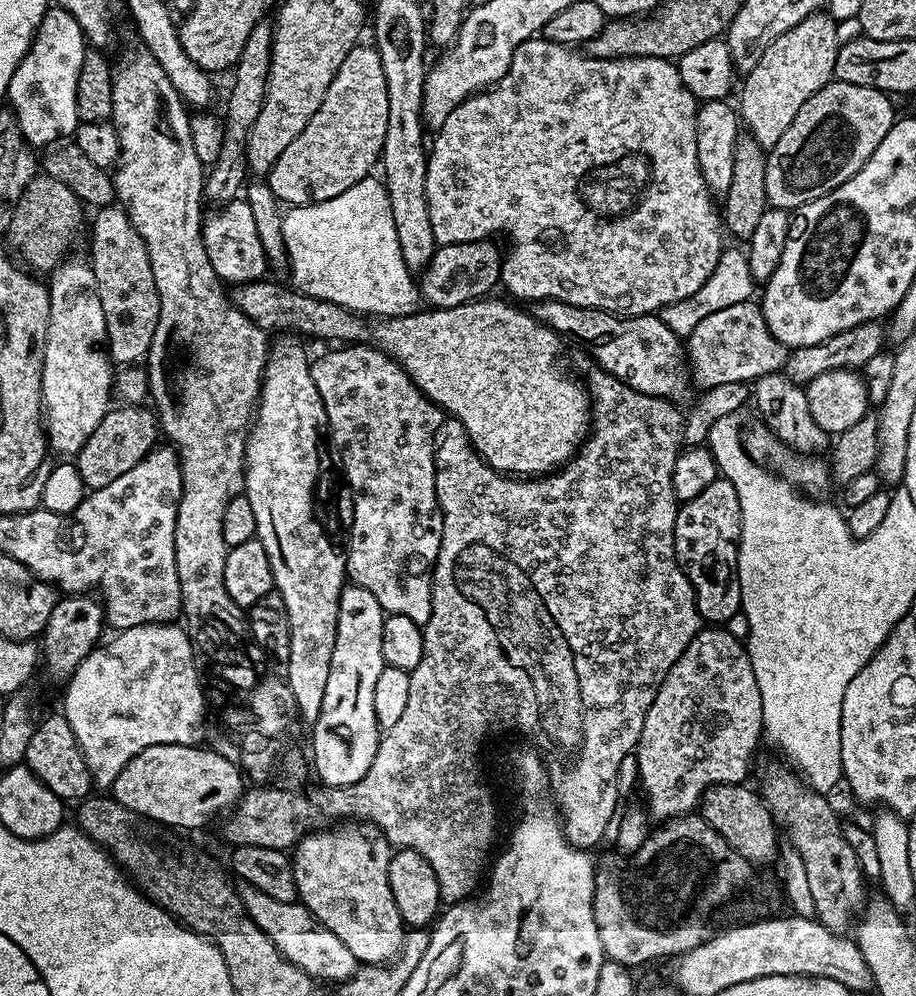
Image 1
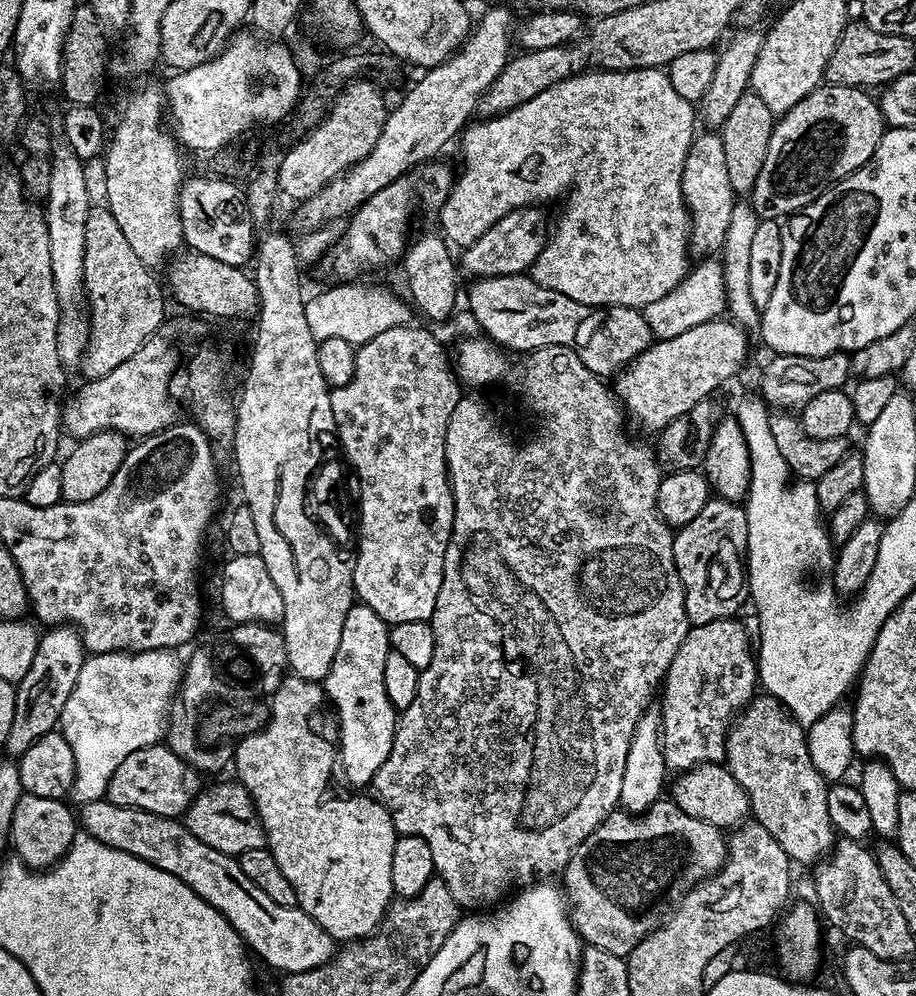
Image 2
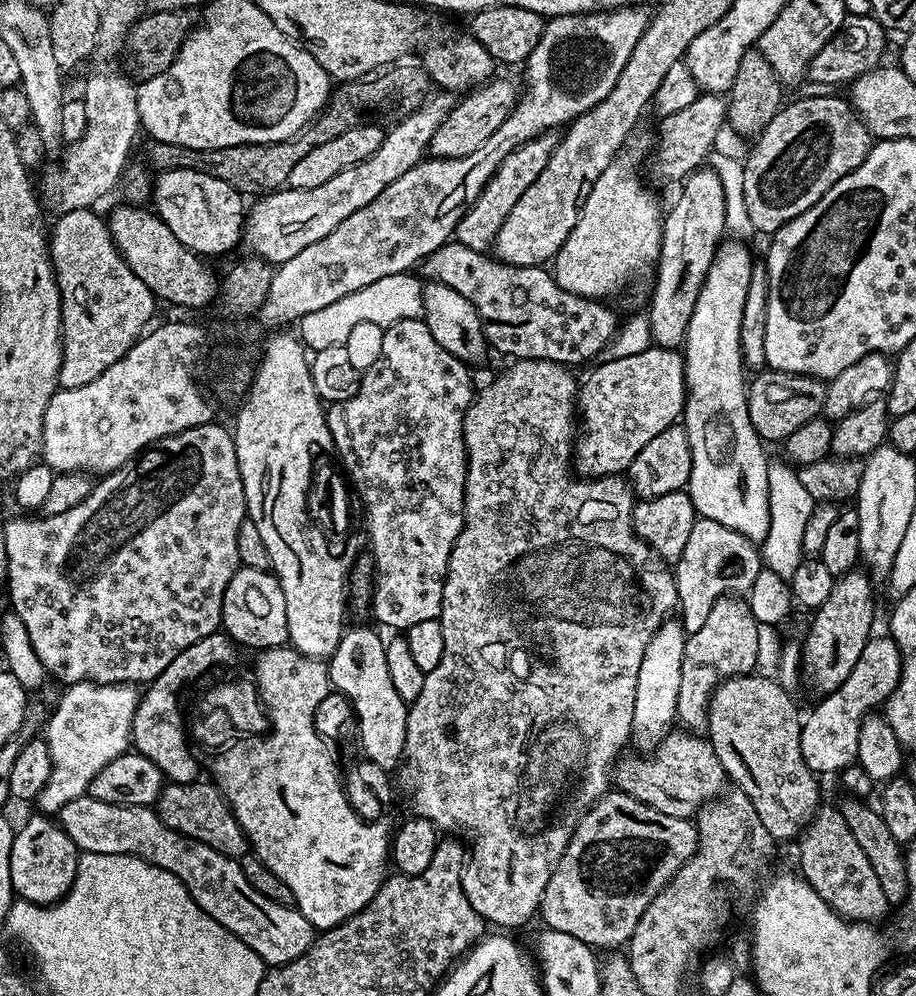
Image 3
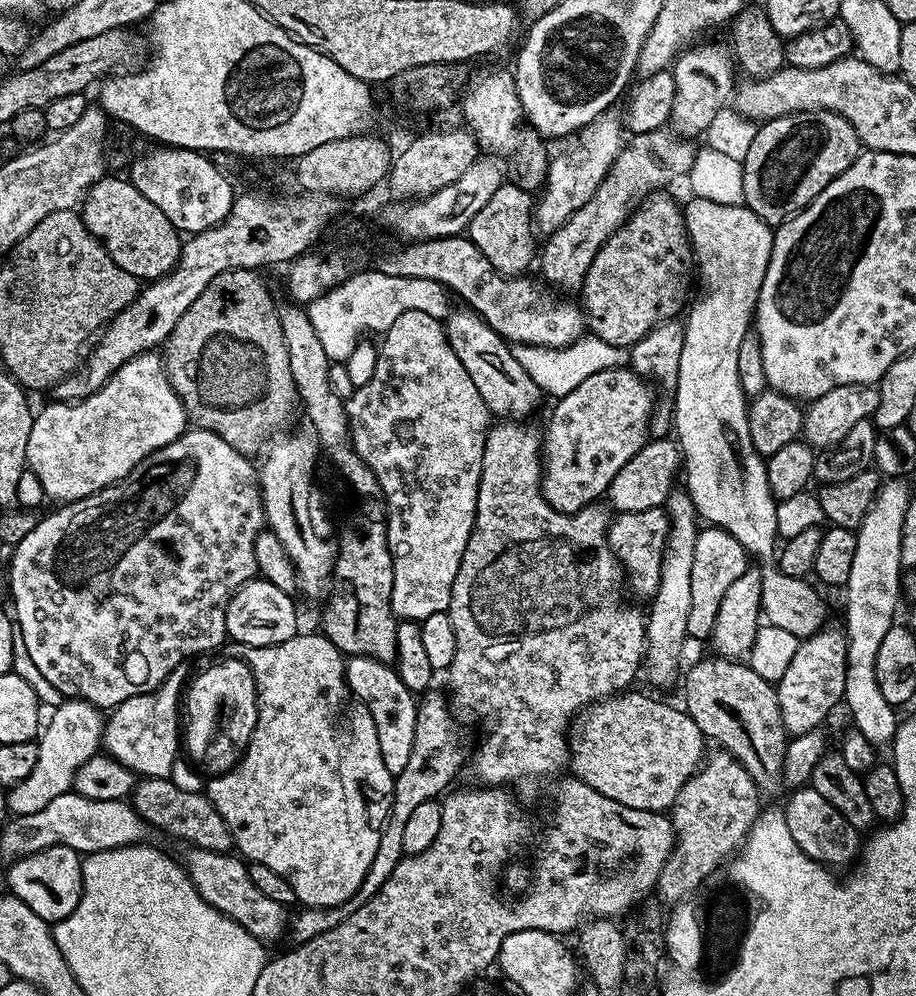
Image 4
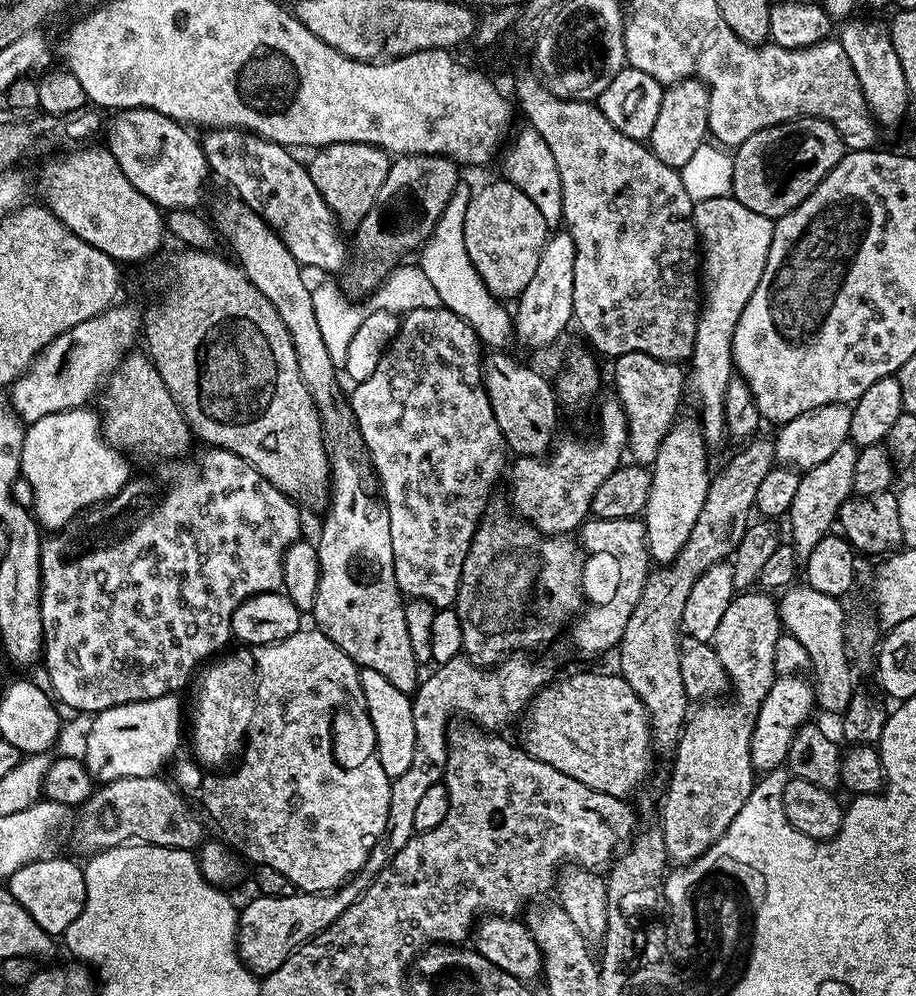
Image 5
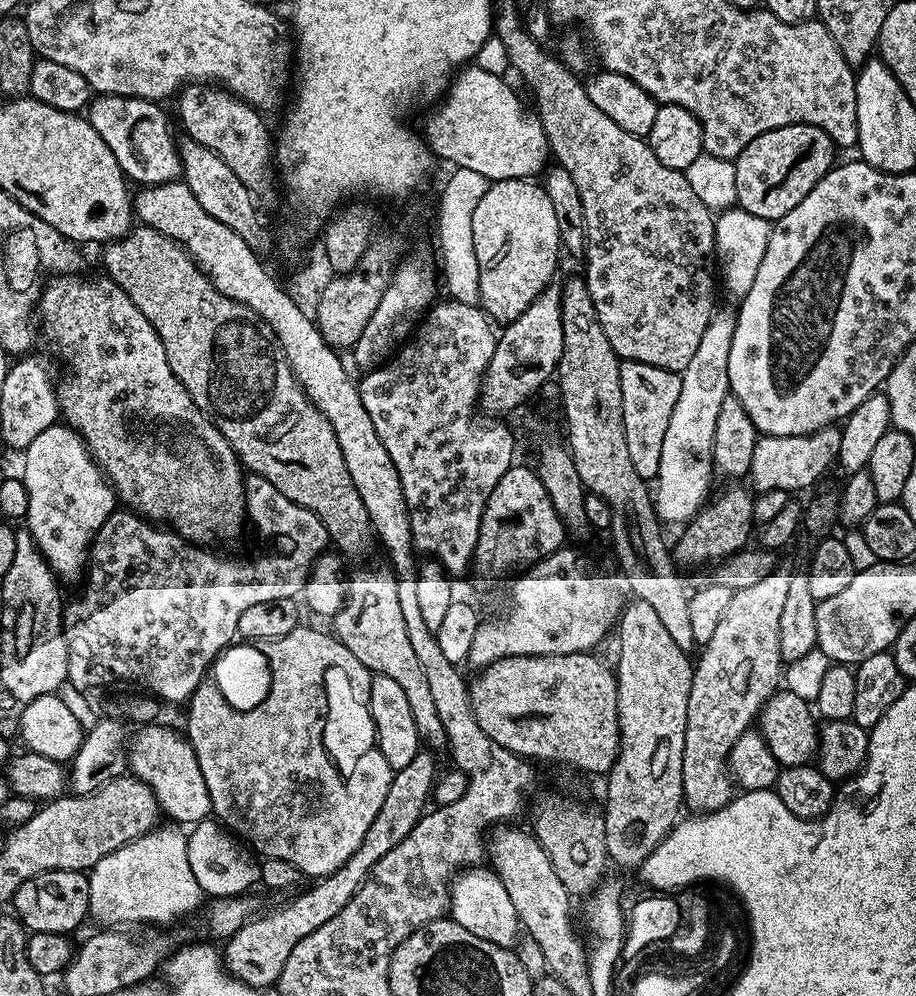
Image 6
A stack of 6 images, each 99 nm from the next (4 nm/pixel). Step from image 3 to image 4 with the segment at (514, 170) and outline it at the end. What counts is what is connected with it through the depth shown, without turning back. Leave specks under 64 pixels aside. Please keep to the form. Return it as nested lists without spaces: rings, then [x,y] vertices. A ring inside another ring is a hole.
[[[504,182],[495,190],[486,206],[474,214],[466,229],[468,239],[473,240],[496,270],[504,276],[518,276],[527,273],[536,258],[534,230],[532,224],[533,197],[511,182]]]

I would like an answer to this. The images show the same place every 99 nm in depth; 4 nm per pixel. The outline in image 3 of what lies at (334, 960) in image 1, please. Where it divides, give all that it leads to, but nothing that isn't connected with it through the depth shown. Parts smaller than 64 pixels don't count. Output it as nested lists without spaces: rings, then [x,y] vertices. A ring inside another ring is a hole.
[[[85,794],[62,806],[58,823],[81,853],[137,856],[174,874],[174,878],[186,886],[190,898],[198,902],[200,909],[210,914],[214,922],[246,942],[246,946],[250,946],[250,950],[254,950],[265,965],[288,964],[306,954],[306,950],[312,946],[312,924],[296,907],[278,906],[278,902],[270,902],[270,898],[258,894],[258,890],[246,882],[239,859],[218,854],[218,850],[210,850],[210,846],[194,838],[186,838],[186,834],[178,834],[178,830],[170,830],[155,807],[98,802],[98,798]]]

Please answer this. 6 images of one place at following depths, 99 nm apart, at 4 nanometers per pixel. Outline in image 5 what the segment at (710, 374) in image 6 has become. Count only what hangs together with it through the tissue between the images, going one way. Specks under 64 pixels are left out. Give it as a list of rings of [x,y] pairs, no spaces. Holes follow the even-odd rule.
[[[695,420],[677,421],[672,426],[658,457],[650,466],[652,474],[650,494],[642,519],[647,526],[649,557],[656,563],[666,566],[681,552],[682,546],[690,536],[694,523],[698,520],[699,511],[705,501],[711,480],[708,472],[708,443],[704,438],[701,425]]]

